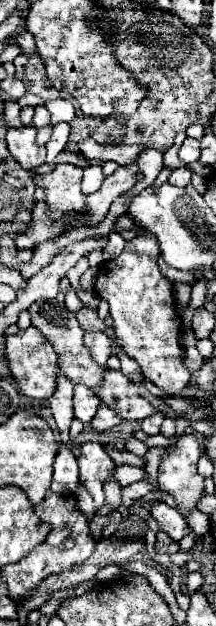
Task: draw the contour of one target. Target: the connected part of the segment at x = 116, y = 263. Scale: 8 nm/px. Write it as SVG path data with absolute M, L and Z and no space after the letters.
M140 233L130 239L124 251L102 263L96 277L96 293L110 303L116 337L128 357L136 359L144 377L164 393L180 395L190 383L190 371L182 363L180 317L174 303L172 283L158 269L160 245L152 233Z

